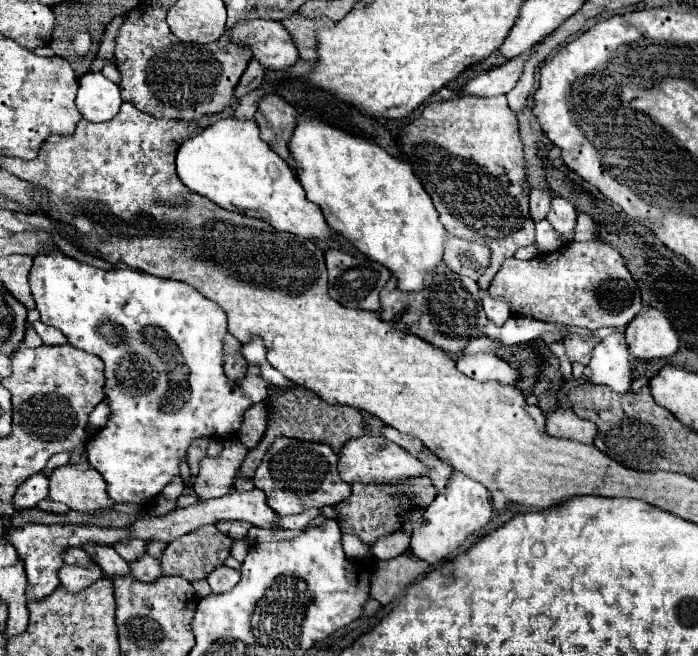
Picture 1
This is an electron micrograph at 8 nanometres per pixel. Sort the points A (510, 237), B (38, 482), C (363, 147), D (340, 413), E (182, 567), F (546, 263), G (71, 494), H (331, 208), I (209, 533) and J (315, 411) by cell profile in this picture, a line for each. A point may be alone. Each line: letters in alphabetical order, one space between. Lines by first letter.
A
B
C H
D J
E I
F
G

